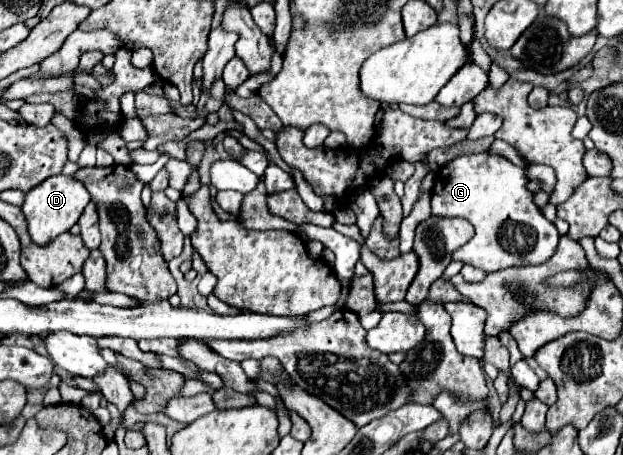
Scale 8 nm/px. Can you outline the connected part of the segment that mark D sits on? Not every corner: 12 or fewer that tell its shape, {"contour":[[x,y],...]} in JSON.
{"contour":[[56,175],[26,193],[22,213],[38,245],[76,225],[86,187]]}

